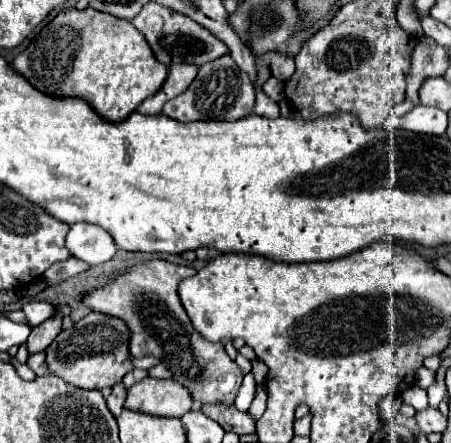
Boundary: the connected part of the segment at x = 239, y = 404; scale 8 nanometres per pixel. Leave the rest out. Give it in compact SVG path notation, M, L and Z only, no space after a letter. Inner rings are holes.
M251 372L243 377L241 386L234 405L238 410L247 412L256 392L256 382Z

